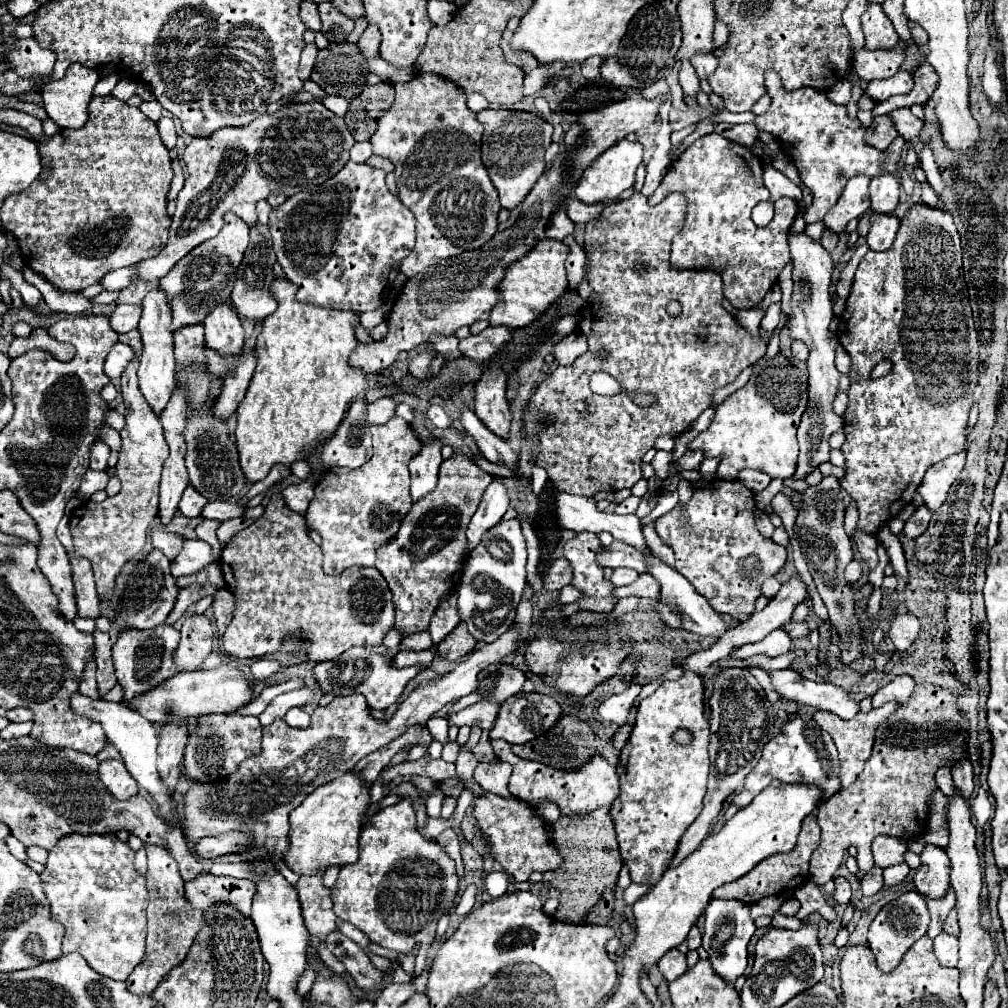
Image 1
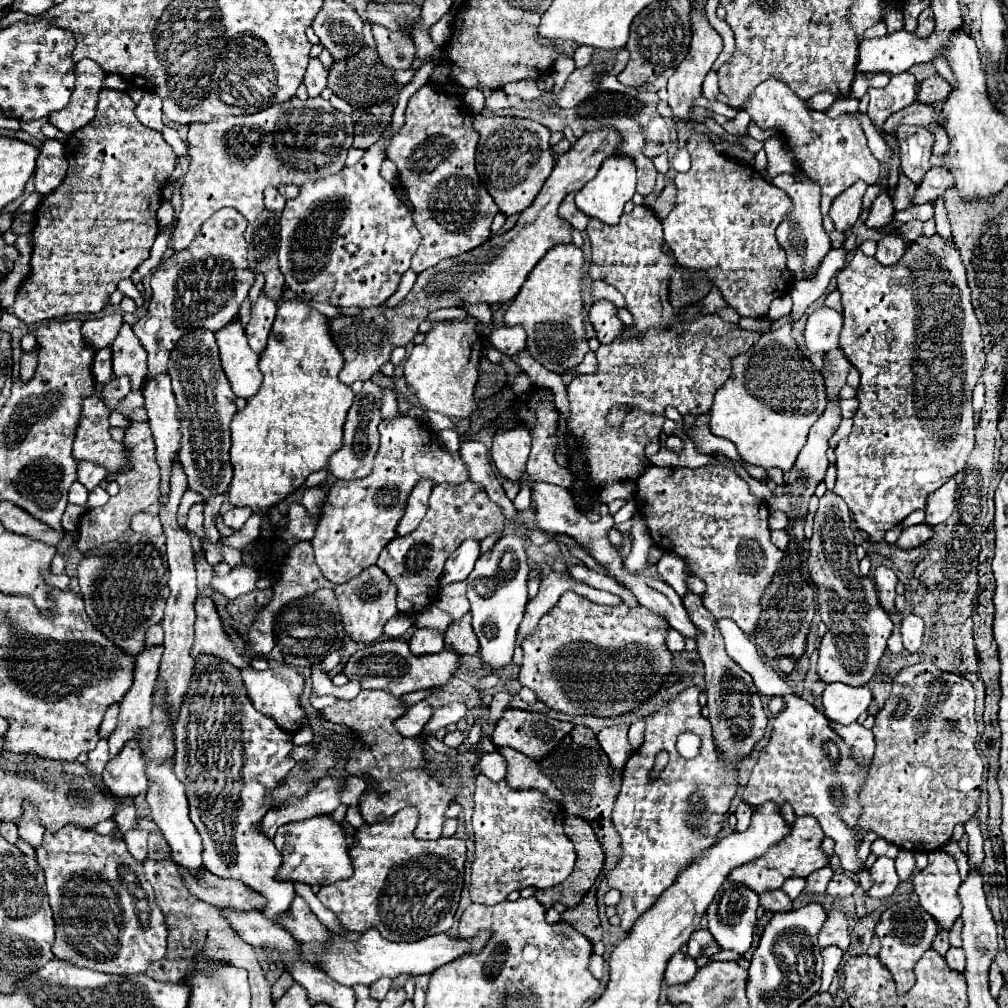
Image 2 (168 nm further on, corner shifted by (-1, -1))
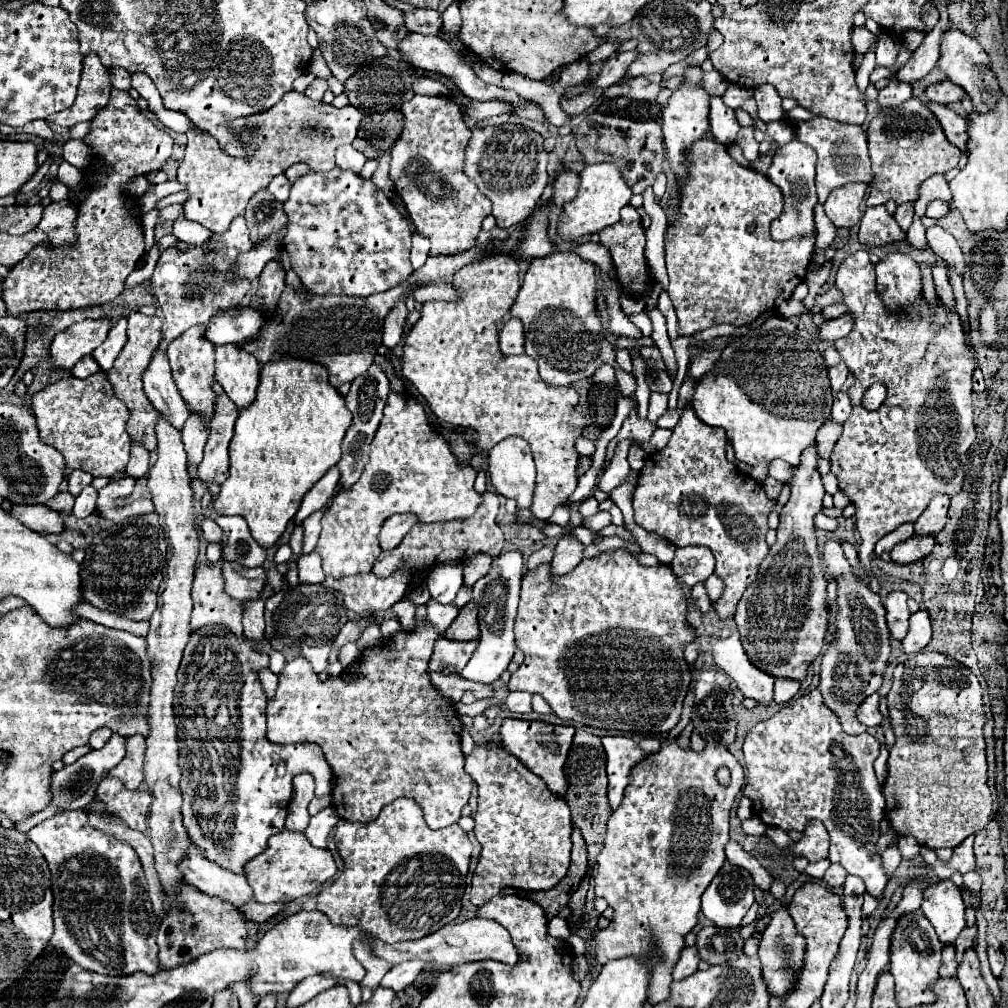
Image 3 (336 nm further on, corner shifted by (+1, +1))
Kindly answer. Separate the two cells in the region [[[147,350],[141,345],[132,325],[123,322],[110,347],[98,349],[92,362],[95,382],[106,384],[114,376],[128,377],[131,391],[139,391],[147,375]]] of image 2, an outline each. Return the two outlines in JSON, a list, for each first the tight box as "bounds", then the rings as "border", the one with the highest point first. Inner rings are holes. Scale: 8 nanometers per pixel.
[{"bounds":[111,322,148,391],"border":[[[123,322],[121,330],[113,340],[111,350],[114,376],[128,377],[131,391],[139,391],[148,371],[148,354],[135,336],[132,325]]]},{"bounds":[92,346,114,384],"border":[[[111,346],[97,350],[92,362],[92,372],[97,383],[106,384],[114,377]]]}]

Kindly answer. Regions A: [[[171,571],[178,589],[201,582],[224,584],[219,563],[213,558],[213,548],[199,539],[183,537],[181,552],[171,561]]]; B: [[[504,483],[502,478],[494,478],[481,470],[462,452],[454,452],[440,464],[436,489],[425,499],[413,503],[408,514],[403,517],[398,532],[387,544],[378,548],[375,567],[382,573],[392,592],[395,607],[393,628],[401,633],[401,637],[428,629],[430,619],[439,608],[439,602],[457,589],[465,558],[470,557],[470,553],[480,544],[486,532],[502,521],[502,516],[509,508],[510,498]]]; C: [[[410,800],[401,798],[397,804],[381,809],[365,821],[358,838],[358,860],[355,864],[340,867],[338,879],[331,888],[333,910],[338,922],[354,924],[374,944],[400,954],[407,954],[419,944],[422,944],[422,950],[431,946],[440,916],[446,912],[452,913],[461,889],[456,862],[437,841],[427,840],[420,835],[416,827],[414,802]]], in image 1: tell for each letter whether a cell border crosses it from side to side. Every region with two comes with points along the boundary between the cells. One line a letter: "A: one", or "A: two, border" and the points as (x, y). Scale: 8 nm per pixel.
A: two, border (214, 562), (212, 561), (194, 573), (180, 575), (177, 579)
B: two, border (493, 477), (465, 529), (465, 557)
C: one

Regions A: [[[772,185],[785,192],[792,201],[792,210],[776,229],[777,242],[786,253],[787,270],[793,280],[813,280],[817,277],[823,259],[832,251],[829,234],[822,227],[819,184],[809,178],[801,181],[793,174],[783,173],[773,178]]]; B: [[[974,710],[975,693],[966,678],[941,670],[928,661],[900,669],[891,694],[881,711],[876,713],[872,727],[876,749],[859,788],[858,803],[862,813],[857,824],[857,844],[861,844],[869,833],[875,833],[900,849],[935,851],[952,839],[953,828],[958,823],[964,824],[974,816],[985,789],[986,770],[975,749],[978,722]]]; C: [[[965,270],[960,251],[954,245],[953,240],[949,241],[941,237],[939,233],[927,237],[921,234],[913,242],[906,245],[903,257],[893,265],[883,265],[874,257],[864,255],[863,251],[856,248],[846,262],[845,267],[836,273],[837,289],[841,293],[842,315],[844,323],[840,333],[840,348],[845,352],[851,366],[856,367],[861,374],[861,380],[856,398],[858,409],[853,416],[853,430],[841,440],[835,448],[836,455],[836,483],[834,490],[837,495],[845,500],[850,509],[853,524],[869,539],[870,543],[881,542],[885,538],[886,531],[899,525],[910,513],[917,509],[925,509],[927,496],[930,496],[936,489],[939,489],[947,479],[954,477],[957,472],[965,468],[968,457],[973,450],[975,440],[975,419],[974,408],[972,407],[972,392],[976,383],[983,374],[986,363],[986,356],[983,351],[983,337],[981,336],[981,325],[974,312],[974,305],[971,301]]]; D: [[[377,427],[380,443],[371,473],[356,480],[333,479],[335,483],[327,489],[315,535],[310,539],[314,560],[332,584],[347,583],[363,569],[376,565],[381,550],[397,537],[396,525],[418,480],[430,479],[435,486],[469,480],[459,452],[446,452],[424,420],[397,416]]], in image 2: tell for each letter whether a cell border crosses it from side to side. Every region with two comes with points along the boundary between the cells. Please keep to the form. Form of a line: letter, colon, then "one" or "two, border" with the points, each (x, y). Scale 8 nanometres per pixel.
A: one
B: one
C: one
D: one

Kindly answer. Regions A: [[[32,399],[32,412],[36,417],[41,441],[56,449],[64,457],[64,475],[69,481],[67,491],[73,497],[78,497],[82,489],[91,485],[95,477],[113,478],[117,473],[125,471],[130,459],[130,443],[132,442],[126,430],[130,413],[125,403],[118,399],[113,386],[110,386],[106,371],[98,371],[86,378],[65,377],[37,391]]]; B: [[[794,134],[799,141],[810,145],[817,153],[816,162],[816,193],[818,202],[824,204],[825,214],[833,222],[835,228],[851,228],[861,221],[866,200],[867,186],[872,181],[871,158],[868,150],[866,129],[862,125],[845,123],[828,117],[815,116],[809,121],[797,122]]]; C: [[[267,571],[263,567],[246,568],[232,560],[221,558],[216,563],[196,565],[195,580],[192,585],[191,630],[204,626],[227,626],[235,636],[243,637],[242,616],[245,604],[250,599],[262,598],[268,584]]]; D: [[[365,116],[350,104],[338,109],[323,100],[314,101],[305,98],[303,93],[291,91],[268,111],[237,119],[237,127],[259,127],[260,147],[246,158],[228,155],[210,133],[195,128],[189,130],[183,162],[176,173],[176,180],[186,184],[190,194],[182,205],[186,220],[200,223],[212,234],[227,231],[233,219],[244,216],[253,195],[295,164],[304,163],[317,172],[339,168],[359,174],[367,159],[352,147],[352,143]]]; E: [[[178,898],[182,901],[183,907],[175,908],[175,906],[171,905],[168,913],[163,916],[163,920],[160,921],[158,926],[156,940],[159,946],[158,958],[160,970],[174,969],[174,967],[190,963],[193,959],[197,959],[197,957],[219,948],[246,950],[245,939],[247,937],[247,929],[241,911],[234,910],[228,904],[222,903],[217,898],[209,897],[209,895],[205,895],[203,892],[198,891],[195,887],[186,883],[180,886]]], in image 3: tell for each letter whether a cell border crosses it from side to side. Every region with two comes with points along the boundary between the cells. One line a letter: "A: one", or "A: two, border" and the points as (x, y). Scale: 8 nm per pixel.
A: two, border (67, 477), (75, 468), (81, 468), (94, 477)
B: two, border (868, 183), (857, 181), (837, 186), (827, 196), (824, 203)
C: two, border (221, 560), (224, 590), (230, 596), (246, 601)
D: two, border (351, 144), (345, 143), (334, 152), (334, 165), (336, 167)
E: one

